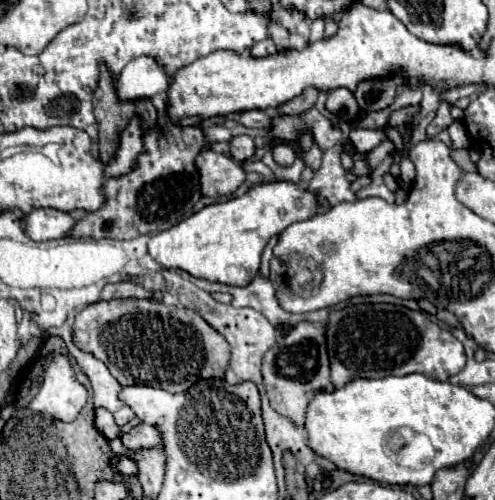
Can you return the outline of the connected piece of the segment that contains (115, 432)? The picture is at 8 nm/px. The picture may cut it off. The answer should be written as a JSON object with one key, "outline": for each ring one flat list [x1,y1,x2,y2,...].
{"outline":[[98,409,96,411,96,427,102,435,106,435,108,439,116,439,116,437,122,437,122,431,120,427,116,425,112,413,108,413,106,409]]}

